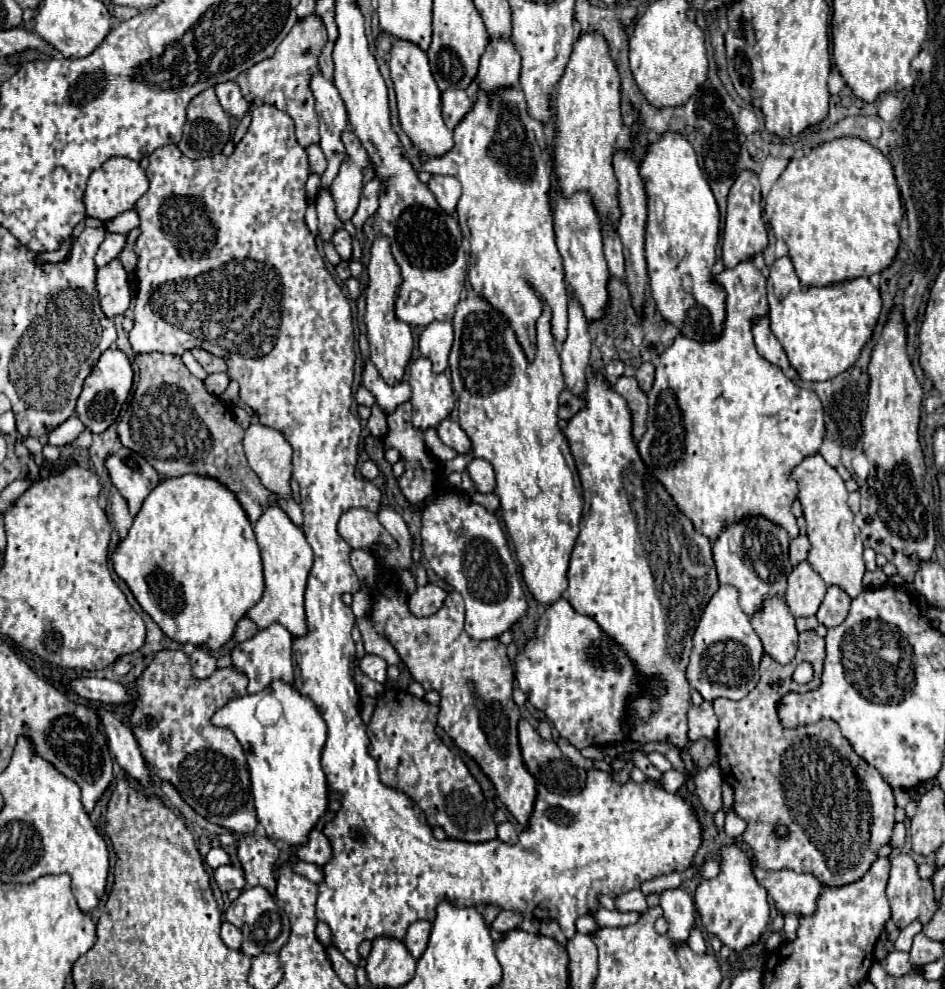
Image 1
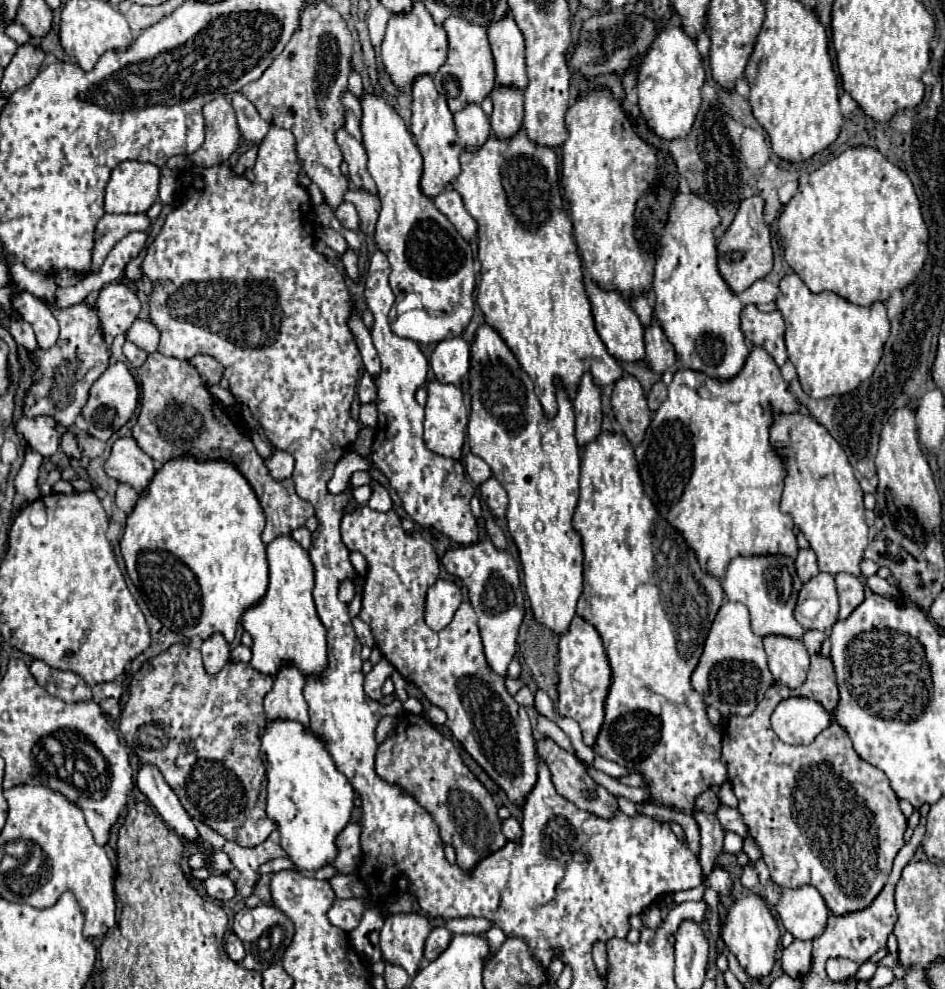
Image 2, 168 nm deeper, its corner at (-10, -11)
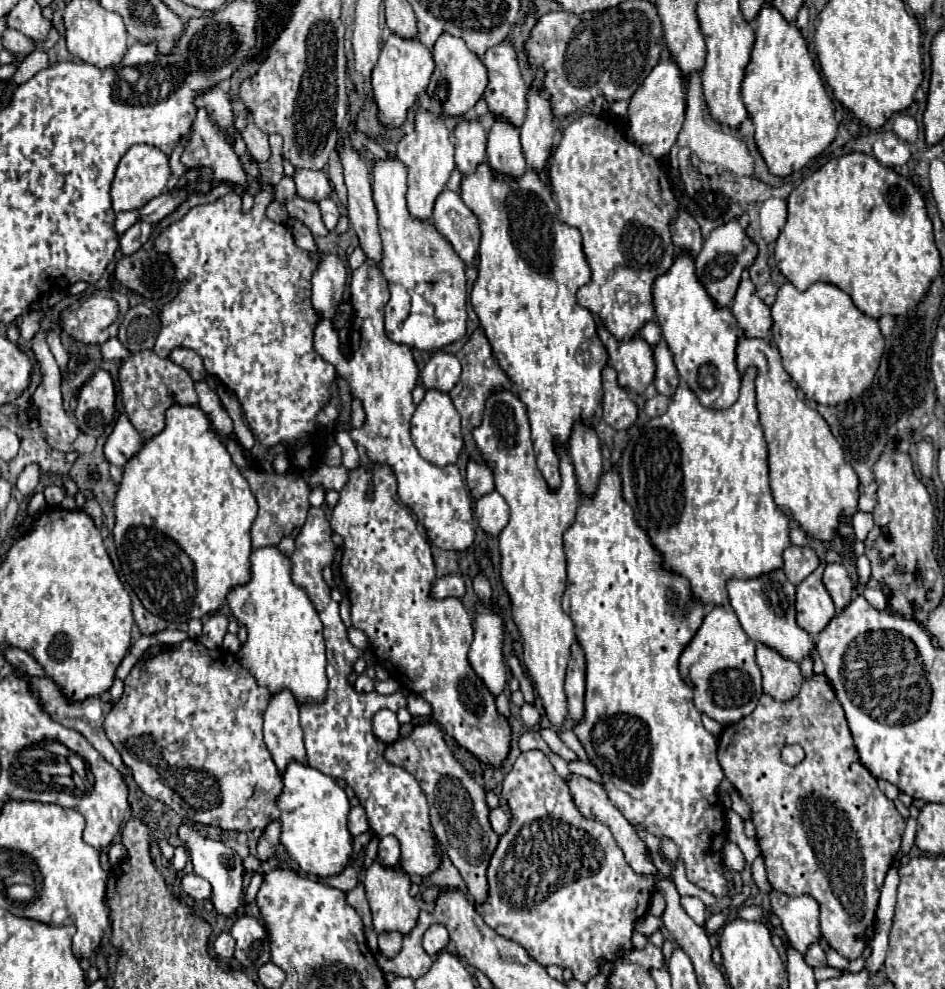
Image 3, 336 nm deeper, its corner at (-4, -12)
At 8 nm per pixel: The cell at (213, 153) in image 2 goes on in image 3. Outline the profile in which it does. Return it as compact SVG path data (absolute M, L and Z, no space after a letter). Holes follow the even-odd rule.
M200 109L194 119L194 133L182 155L182 163L186 167L212 167L216 181L226 181L240 189L248 189L250 185L240 159L226 143L224 133L220 133L220 129L216 129L216 125L210 121L208 113L204 113L204 109Z

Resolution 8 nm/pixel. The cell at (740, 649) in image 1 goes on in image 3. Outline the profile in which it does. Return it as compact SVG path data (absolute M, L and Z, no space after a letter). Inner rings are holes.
M712 607L704 617L700 629L686 645L680 655L680 675L694 691L694 705L700 713L706 713L720 725L734 725L746 715L750 715L756 707L756 701L762 697L762 683L760 683L760 669L754 659L756 643L744 633L736 613L730 607Z

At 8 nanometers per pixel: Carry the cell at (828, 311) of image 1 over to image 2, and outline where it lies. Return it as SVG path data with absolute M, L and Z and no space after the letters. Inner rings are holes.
M790 272L780 280L776 306L786 322L788 360L796 366L802 390L808 396L846 394L872 376L890 334L884 302L858 306L832 292L812 294L800 276Z

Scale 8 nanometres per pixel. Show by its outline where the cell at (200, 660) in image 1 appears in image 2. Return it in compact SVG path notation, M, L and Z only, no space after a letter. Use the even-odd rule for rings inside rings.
M212 636L202 642L202 658L208 674L218 674L230 660L230 644L222 636Z

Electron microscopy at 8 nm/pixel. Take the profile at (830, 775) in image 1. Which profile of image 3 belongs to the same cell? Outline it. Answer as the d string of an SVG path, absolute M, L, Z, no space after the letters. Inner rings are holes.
M814 675L804 681L794 699L784 703L762 695L752 715L724 727L718 739L718 761L724 775L752 809L756 841L774 891L790 897L802 893L812 895L820 903L824 939L848 961L858 959L868 945L866 939L874 921L876 901L880 897L880 881L884 881L884 873L888 871L892 857L900 851L906 819L878 789L876 777L872 777L872 773L860 763L842 705L838 703L828 679L824 675ZM790 743L798 743L806 751L804 761L794 767L780 759L780 749Z

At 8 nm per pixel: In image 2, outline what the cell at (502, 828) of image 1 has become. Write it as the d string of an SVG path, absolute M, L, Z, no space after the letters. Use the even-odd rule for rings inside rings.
M508 818L502 822L502 832L510 842L518 842L522 838L522 828L516 818Z

